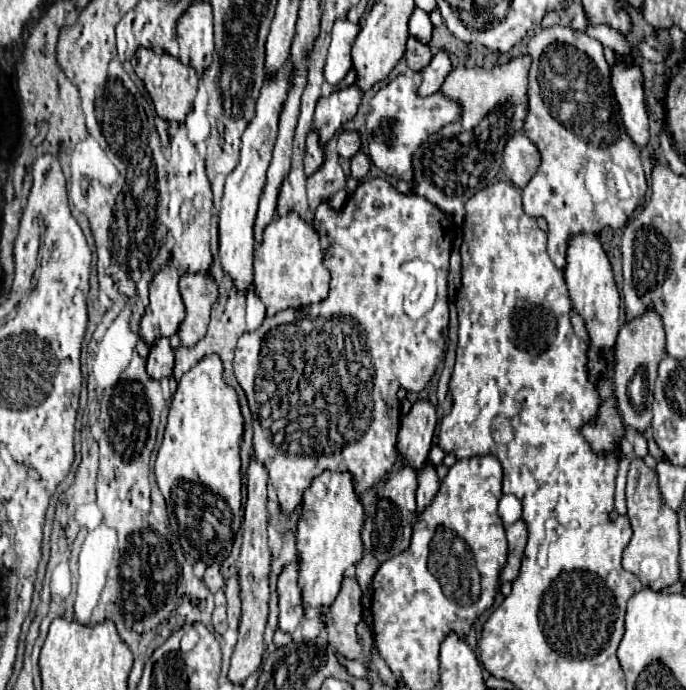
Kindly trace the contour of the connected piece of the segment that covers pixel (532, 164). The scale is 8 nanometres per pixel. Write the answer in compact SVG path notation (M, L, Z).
M519 131L507 141L503 163L505 163L505 175L513 181L513 185L525 187L529 179L535 175L537 167L541 165L541 153L525 137L525 133Z

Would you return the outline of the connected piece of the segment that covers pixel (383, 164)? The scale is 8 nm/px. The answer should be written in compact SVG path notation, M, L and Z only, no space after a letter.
M407 75L393 79L387 87L379 89L371 99L371 109L367 113L367 137L369 137L369 157L387 175L403 181L411 181L411 155L415 149L435 131L453 123L459 117L459 105L443 95L435 93L431 97L419 97L415 93L417 81Z

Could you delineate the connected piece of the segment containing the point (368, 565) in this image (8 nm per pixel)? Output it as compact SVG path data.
M367 553L359 561L359 567L355 567L355 579L357 579L357 583L359 583L359 587L361 587L363 593L367 593L377 567L379 567L379 561L373 555L367 555Z

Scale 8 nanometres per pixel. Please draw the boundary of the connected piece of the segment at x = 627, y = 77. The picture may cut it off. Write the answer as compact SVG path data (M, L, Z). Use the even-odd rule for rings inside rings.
M627 59L611 69L611 87L615 91L621 119L631 141L643 149L649 143L649 117L643 101L643 77L639 67L623 67Z

